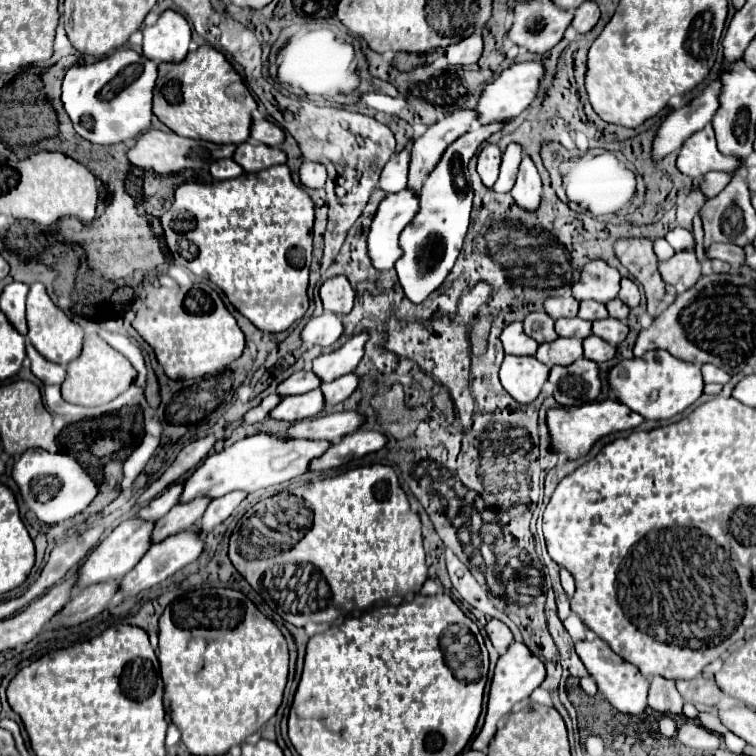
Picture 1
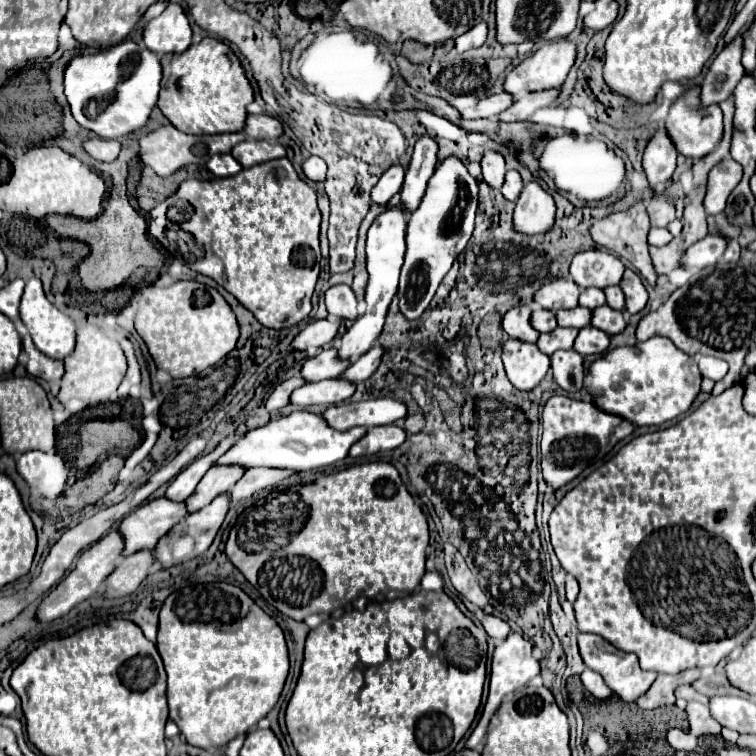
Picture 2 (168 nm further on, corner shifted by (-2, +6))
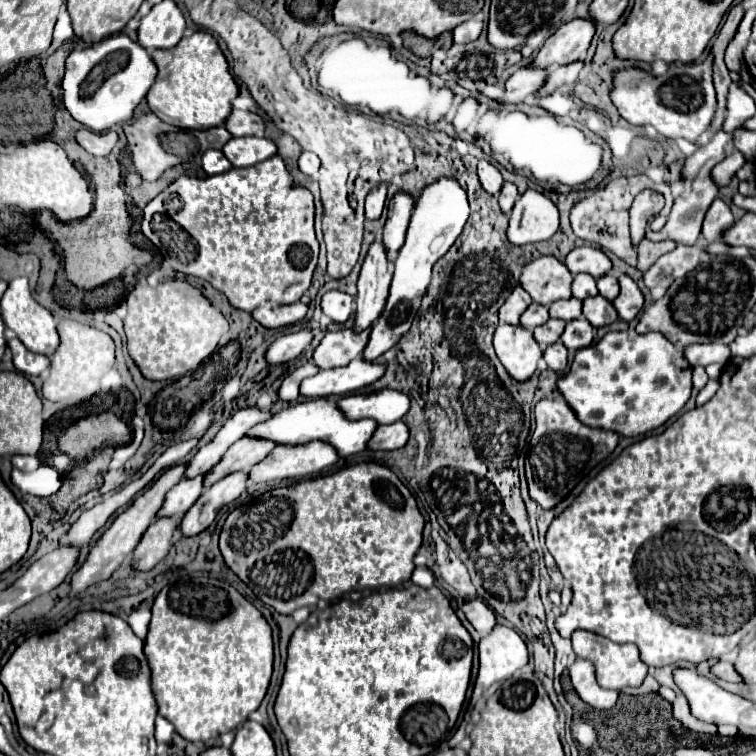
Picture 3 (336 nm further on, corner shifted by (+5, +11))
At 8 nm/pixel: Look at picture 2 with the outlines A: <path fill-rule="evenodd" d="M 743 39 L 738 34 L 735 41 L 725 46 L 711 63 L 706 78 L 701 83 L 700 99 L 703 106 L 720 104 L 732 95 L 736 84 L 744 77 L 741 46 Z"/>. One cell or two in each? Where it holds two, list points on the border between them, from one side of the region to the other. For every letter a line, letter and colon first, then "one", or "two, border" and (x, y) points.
A: one

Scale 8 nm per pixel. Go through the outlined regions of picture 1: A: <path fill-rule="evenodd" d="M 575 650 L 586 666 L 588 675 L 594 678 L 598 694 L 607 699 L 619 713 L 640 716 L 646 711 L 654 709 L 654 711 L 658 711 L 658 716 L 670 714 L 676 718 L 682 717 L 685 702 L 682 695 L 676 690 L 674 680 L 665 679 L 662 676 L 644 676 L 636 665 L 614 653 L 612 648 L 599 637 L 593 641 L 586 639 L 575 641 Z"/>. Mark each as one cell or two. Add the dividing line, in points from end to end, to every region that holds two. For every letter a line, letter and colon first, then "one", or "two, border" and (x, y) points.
A: two, border (650, 677), (646, 697), (646, 707), (648, 709)

